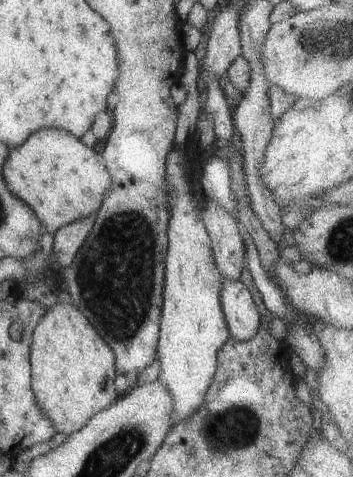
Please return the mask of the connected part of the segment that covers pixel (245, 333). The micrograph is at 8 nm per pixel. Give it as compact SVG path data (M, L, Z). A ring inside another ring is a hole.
M223 281L220 307L231 337L243 342L255 336L263 313L257 310L249 290L242 283Z

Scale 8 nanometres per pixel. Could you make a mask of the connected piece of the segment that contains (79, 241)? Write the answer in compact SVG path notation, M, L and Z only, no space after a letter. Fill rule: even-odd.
M96 212L91 213L85 218L77 219L58 228L54 232L51 254L61 267L71 264L77 250L81 248L85 237L89 234L95 217Z

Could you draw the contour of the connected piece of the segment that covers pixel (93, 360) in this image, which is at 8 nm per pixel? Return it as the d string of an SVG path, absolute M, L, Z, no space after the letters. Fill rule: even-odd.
M59 302L47 310L32 330L30 387L40 412L52 422L54 432L70 435L120 395L113 386L114 352L73 304Z

